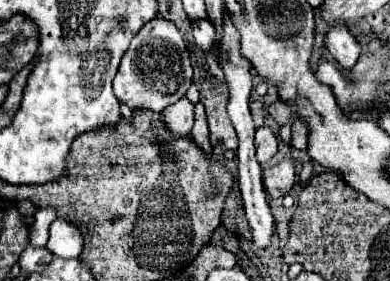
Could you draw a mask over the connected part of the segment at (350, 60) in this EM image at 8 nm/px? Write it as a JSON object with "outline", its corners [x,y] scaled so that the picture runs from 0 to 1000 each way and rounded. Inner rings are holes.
{"outline":[[[885,89],[844,96],[833,160],[879,246],[905,246],[915,224],[915,203],[926,196],[926,160],[915,153],[915,139],[895,117]]]}

